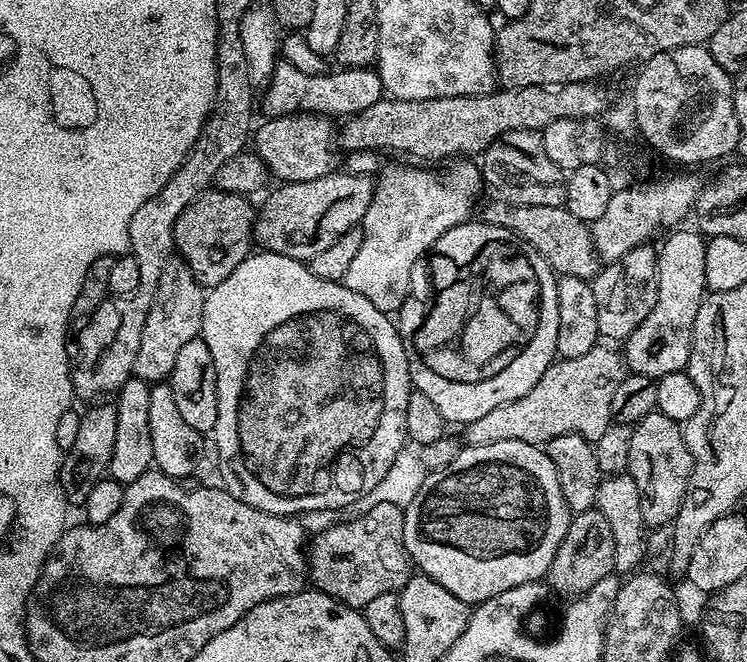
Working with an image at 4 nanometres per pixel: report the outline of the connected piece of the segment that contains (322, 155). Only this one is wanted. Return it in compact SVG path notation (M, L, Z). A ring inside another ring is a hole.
M296 112L292 116L268 116L265 124L254 128L254 151L262 158L277 181L314 182L326 174L337 171L342 164L342 152L336 145L337 129L327 116L315 116L312 112Z

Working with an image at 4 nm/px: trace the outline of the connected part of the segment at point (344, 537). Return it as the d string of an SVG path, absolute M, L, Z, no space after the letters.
M378 502L370 510L360 516L341 519L340 523L330 526L330 530L322 530L311 537L306 548L308 557L308 574L315 591L324 592L338 602L351 608L362 610L366 602L378 598L378 594L387 592L399 593L404 583L414 575L414 565L406 550L404 541L404 509L390 502Z

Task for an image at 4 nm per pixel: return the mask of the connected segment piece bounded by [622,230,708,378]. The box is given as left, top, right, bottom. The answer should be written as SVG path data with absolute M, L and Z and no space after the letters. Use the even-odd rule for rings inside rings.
M676 230L656 253L657 301L641 325L622 344L622 355L629 373L659 378L687 369L692 349L694 318L708 292L706 282L706 240L699 231Z

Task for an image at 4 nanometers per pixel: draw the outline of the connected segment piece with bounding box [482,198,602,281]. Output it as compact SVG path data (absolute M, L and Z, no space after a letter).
M492 198L484 208L482 220L485 224L502 226L530 242L530 246L534 246L534 250L542 254L542 258L552 267L557 277L569 276L591 281L602 268L602 261L594 250L591 227L585 221L574 218L567 206L522 206Z

